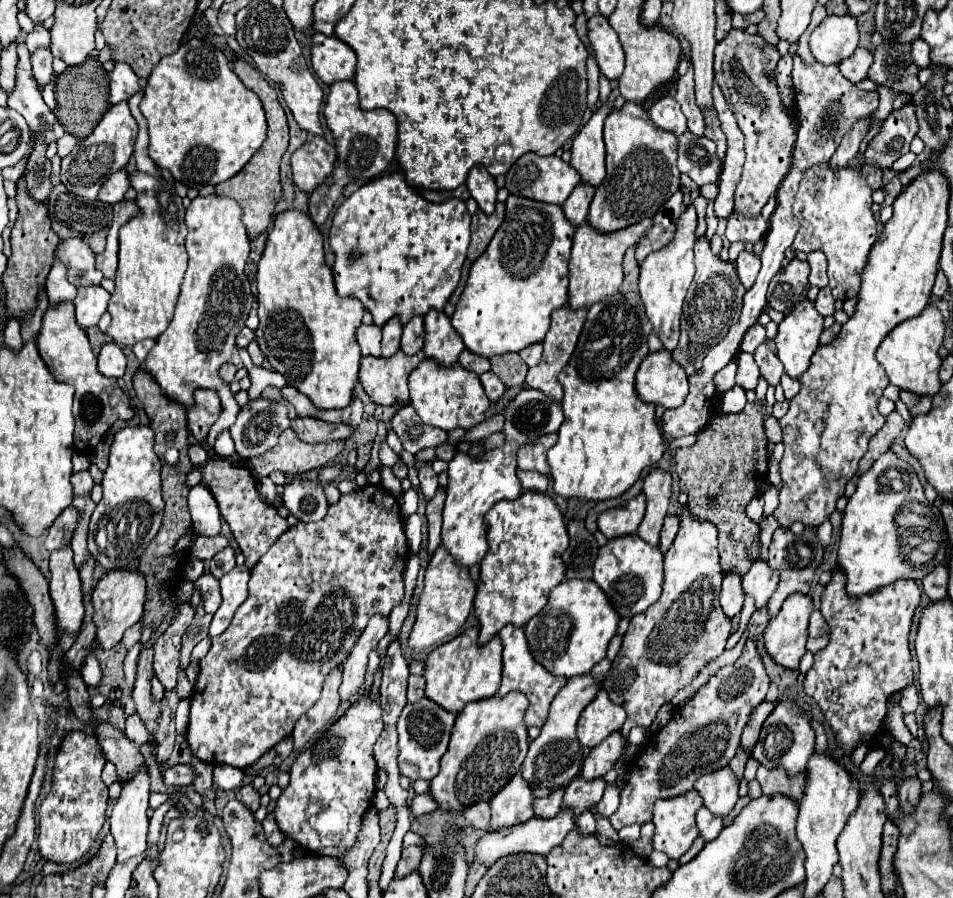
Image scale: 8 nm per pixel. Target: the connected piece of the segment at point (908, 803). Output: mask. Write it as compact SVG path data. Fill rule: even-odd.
M912 778L912 780L904 780L898 788L898 800L900 800L900 808L904 814L914 814L918 802L920 802L920 780Z

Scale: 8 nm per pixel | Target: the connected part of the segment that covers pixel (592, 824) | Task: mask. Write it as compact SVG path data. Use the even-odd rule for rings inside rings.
M582 812L582 816L576 818L576 824L582 828L582 832L596 832L596 816L592 812Z

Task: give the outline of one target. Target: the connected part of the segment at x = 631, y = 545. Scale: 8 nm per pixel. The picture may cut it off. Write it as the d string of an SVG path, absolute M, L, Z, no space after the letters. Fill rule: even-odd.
M622 536L608 540L606 546L600 548L598 558L594 562L592 580L604 590L614 610L620 618L632 618L652 606L662 592L662 552L652 548L644 540L634 536Z

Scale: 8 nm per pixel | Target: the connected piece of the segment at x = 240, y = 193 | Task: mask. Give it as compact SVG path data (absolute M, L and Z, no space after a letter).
M236 60L232 68L240 76L244 86L250 88L262 100L264 112L266 112L266 118L268 118L268 138L262 144L262 148L252 156L252 160L246 164L246 168L242 168L242 172L238 172L238 176L234 176L234 180L226 180L226 184L218 184L218 188L214 188L214 194L234 198L240 204L240 208L244 210L242 222L246 226L246 232L248 232L250 238L256 238L262 232L266 232L268 226L272 224L274 206L276 206L276 202L280 198L280 192L282 192L278 166L280 166L282 154L288 148L288 122L286 122L286 114L284 114L284 110L282 110L282 106L278 102L276 90L264 80L264 76L256 68L252 68L244 60Z

